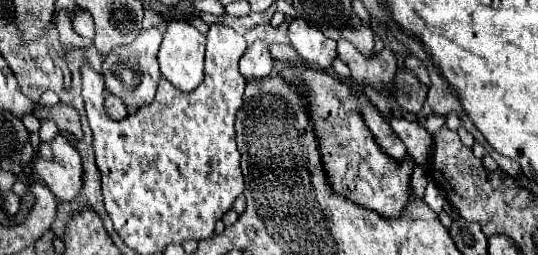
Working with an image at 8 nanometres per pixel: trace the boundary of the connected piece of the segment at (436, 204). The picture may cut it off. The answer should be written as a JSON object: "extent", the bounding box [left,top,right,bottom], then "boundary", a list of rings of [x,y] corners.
{"extent":[423,180,445,214],"boundary":[[[429,180],[423,200],[431,206],[431,210],[433,210],[433,212],[437,212],[437,214],[439,214],[439,212],[443,210],[443,204],[445,204],[445,194],[443,194],[443,190],[437,186],[437,182],[435,182],[435,180]]]}

